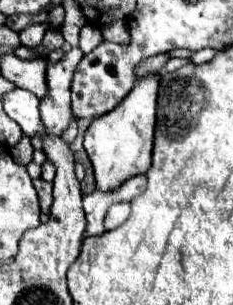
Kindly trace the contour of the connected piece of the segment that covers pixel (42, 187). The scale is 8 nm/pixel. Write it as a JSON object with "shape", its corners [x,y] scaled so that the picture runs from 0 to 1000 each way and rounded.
{"shape":[[[189,587],[146,593],[146,620],[163,633],[163,666],[172,666],[172,731],[206,725],[206,692],[223,672],[223,600]]]}

